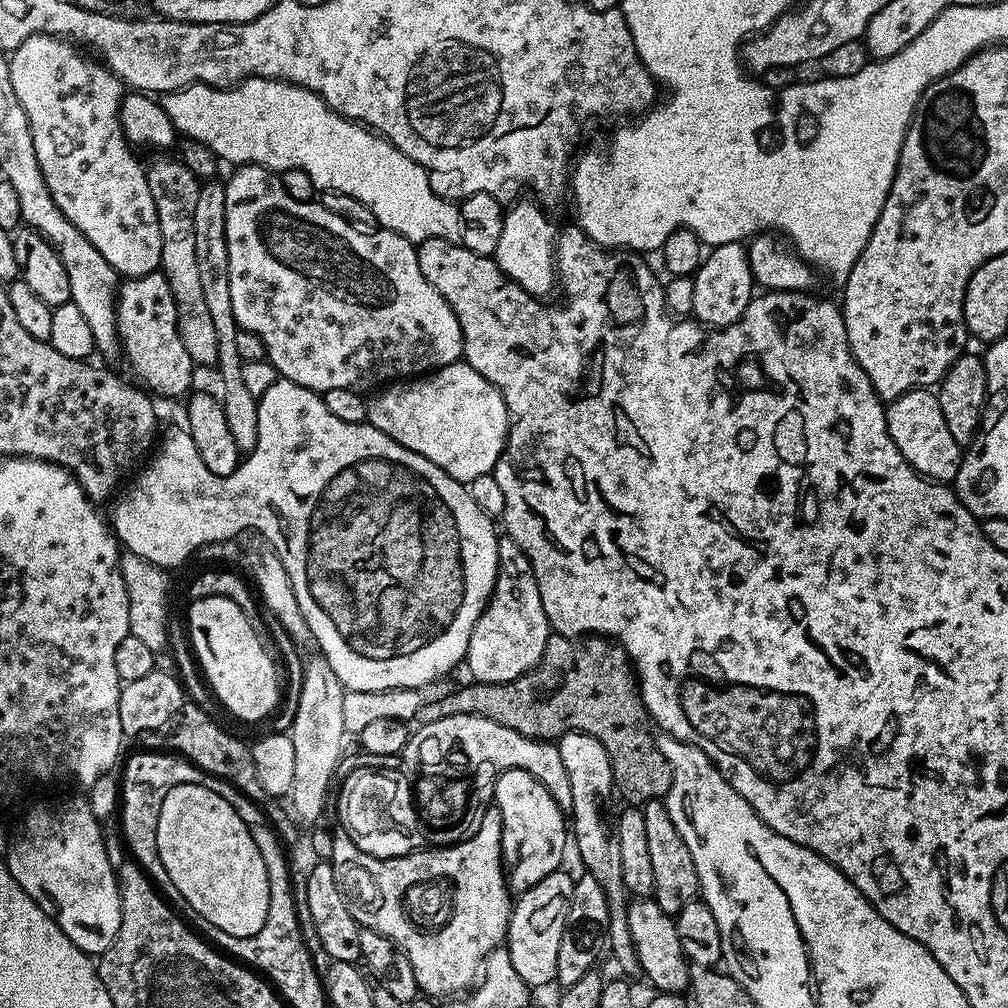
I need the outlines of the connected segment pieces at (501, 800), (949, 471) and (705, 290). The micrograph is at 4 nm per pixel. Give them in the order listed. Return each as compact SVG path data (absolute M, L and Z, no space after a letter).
M513 767L501 772L494 781L494 807L502 818L502 859L508 887L519 894L563 865L560 863L564 860L564 847L570 844L566 813L534 774Z
M918 387L904 392L887 405L884 417L894 446L906 458L906 462L921 476L937 482L955 481L960 469L962 445L954 442L946 418L942 415L939 395L927 387Z
M740 242L715 245L701 260L700 269L692 277L692 281L694 282L692 316L699 323L712 330L736 324L754 295L754 281L747 247Z

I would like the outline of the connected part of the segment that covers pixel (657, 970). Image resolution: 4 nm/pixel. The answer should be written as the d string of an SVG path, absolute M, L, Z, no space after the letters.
M636 898L628 905L628 925L630 938L634 938L634 946L638 954L640 972L656 992L683 993L688 988L688 965L690 963L682 950L682 942L678 942L678 930L673 917L658 906L654 898Z

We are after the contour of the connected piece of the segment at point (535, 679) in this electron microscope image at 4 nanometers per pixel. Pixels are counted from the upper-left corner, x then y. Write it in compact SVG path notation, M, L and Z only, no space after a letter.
M549 635L546 650L540 663L525 676L514 678L505 684L470 682L448 698L447 715L470 713L504 724L518 734L549 742L559 741L568 732L590 734L606 746L606 754L612 763L612 782L615 791L628 806L643 806L652 800L667 797L672 785L672 768L668 759L658 750L654 725L649 717L644 699L640 696L635 667L628 659L628 651L611 638L597 636Z

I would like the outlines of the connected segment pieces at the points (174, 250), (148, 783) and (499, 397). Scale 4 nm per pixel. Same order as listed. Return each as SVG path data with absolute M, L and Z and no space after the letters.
M160 154L156 161L147 165L148 185L154 198L154 210L158 214L158 230L160 231L160 268L168 280L170 290L176 295L176 325L182 338L182 346L186 346L186 354L190 354L193 365L210 368L210 372L193 371L192 387L195 392L210 394L221 401L224 394L224 379L217 370L218 338L215 337L214 325L206 308L198 278L195 262L194 246L194 210L197 208L199 190L202 181L185 166L183 160L172 154Z
M140 752L128 760L122 775L122 807L118 812L118 819L124 823L128 833L124 840L128 848L133 852L135 863L139 864L149 877L166 877L166 866L162 866L162 858L158 850L156 835L158 834L158 814L162 814L162 802L174 790L183 784L204 786L209 783L210 777L207 772L201 771L192 763L185 760L179 754L167 756L164 752Z
M469 364L438 368L399 386L385 387L376 395L380 394L368 400L367 423L414 454L422 454L450 478L469 482L489 475L504 453L510 423L504 395Z

